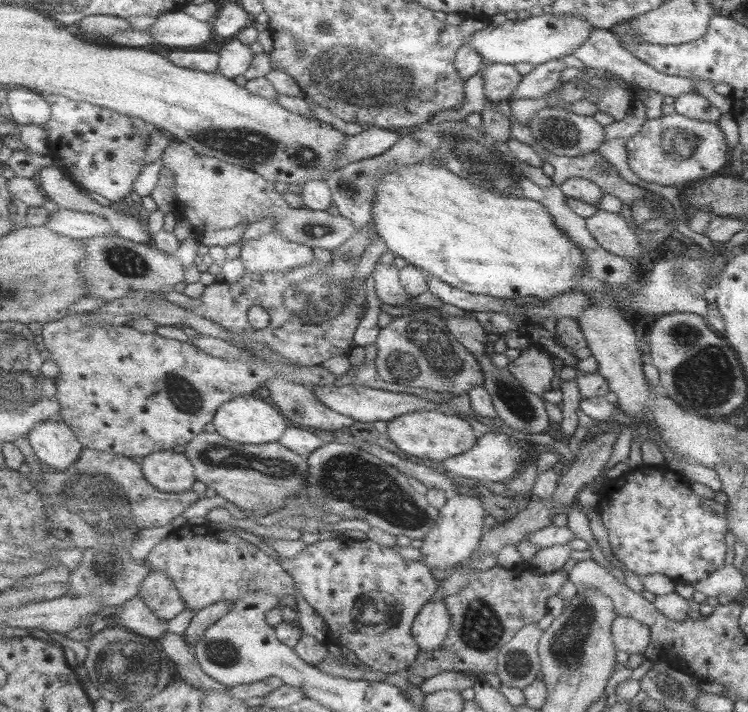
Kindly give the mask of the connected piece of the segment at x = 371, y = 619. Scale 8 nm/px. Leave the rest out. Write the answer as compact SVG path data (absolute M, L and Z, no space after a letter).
M340 537L318 541L295 557L282 557L305 600L329 625L328 642L350 648L361 663L392 675L408 670L422 648L413 628L422 609L439 594L441 578L424 562L406 560L397 546Z

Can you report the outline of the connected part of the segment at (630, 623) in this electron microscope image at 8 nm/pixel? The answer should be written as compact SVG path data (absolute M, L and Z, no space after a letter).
M617 616L612 631L617 649L629 655L644 653L651 642L650 629L635 618Z

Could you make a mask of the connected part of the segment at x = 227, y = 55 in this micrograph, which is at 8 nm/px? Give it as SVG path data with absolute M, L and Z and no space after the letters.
M234 39L220 50L221 70L224 76L231 79L245 76L254 64L255 54L248 44L242 40Z

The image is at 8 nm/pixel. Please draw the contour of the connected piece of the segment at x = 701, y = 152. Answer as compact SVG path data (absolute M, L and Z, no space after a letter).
M676 112L647 119L641 131L628 138L626 148L628 164L639 178L677 189L724 171L731 151L717 122L691 119Z

